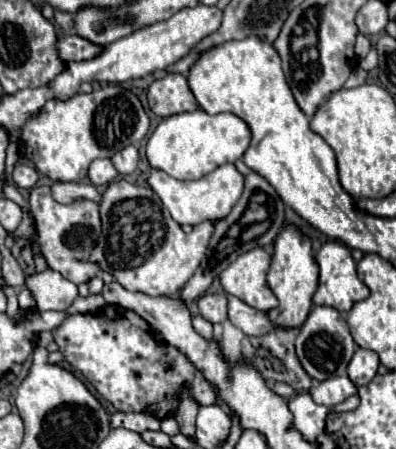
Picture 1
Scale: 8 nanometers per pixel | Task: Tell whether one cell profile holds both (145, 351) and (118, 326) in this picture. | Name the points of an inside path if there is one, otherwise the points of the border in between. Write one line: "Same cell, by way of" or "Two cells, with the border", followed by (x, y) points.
Same cell, by way of (128, 339)

